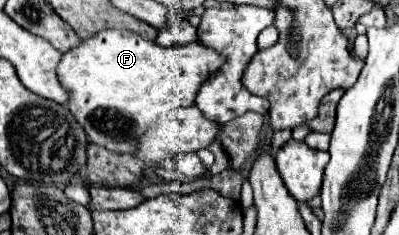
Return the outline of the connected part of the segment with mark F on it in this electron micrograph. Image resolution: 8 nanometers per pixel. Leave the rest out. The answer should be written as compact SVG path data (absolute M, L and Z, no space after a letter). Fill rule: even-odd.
M103 30L63 54L57 74L71 92L67 108L85 128L89 142L115 154L137 154L135 144L159 114L195 104L199 84L225 64L223 54L201 42L163 48L129 30ZM141 80L141 82L139 82Z

